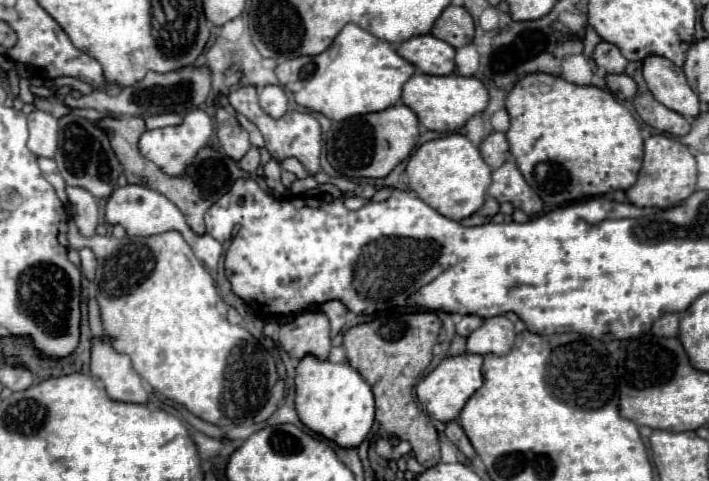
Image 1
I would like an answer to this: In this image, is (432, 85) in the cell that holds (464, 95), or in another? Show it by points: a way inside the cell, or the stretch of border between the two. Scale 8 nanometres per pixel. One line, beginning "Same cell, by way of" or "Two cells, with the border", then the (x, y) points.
Same cell, by way of (438, 82)

